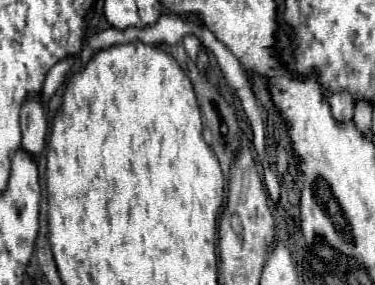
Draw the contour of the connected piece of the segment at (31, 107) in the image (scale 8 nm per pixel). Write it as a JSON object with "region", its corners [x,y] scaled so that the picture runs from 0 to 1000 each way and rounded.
{"region":[[[104,344],[72,351],[56,379],[56,526],[99,554],[120,519],[120,470],[125,470],[125,421],[120,386]]]}

